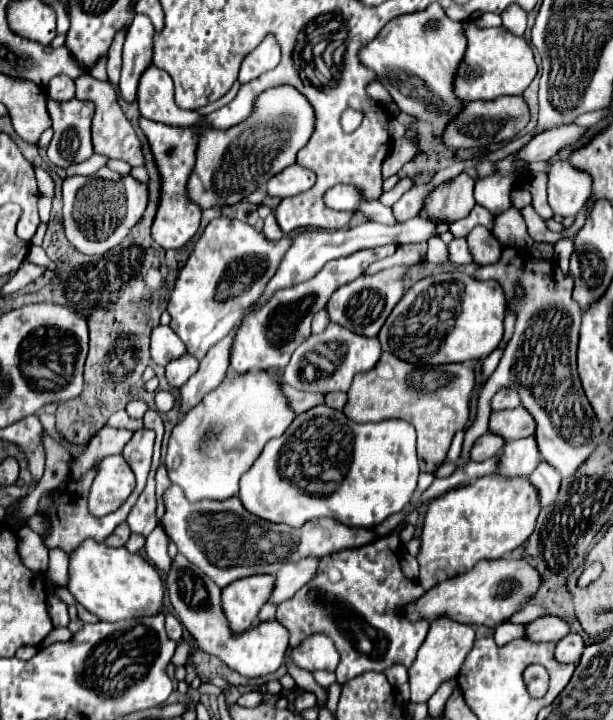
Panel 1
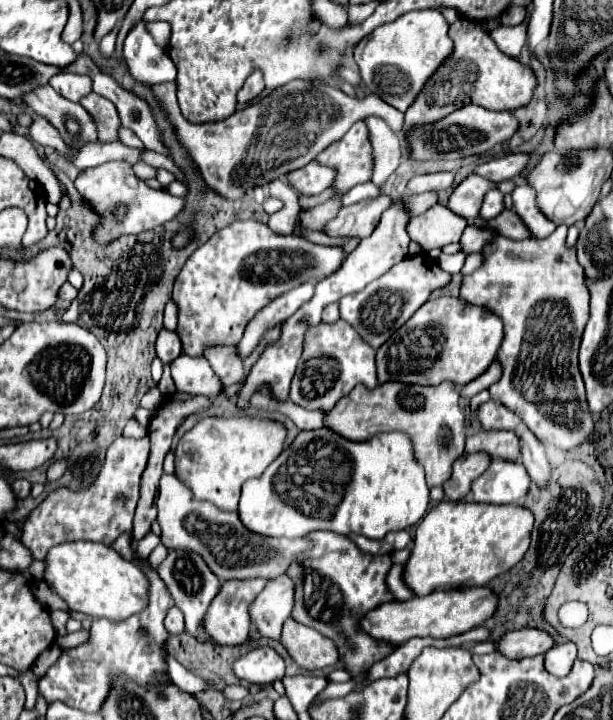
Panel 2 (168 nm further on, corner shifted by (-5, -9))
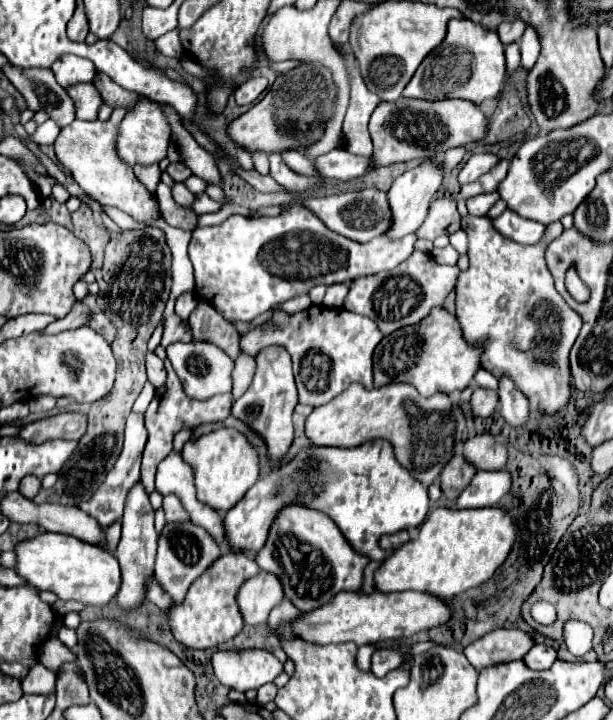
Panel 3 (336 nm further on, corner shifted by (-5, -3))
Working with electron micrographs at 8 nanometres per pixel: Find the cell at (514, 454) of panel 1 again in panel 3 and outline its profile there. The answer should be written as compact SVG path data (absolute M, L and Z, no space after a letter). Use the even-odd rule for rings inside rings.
M477 472L463 494L455 500L455 508L487 508L495 506L511 490L511 474L499 472Z

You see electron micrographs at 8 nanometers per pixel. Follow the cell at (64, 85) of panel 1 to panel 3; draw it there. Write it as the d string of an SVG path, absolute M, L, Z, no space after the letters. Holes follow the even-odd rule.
M71 54L55 60L51 70L63 88L77 84L77 82L93 82L95 72L97 72L97 68L95 68L95 64L91 64L91 60L71 56Z

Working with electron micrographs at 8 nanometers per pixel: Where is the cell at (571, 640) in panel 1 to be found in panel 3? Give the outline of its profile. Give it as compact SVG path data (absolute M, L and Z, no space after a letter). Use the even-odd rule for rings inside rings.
M535 644L527 652L527 656L523 656L523 662L531 670L547 670L553 666L555 660L557 660L557 650L553 650L551 646L545 646L545 644Z

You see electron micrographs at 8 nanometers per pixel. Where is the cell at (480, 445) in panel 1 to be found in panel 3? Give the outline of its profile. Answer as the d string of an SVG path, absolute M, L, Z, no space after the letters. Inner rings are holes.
M453 456L439 476L441 478L441 490L443 490L445 498L457 500L473 476L475 476L475 468L471 464L467 464L467 460L463 456Z

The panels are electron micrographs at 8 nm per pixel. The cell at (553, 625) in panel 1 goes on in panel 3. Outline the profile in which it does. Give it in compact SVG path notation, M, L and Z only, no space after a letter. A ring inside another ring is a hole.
M493 630L469 644L463 652L475 670L481 670L489 664L521 660L533 644L533 638L523 630Z

